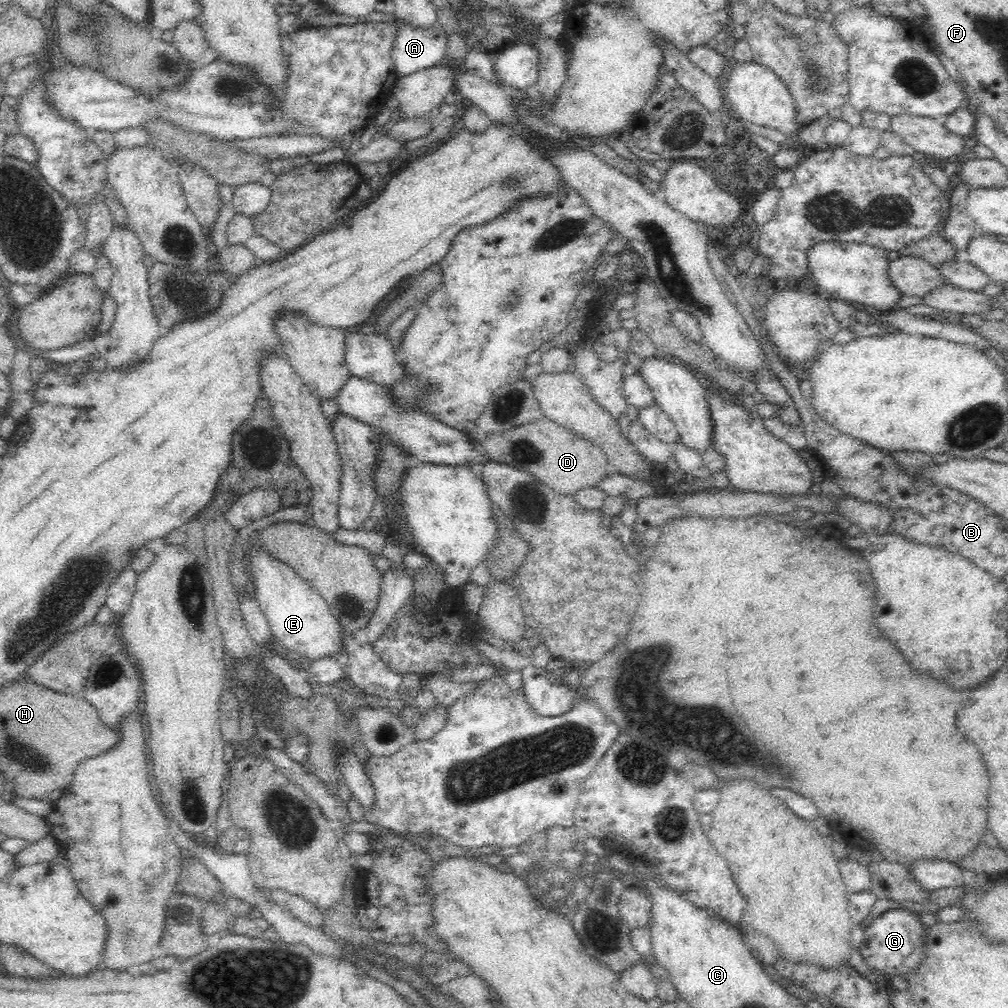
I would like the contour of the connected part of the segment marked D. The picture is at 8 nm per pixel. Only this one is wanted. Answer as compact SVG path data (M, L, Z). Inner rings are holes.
M544 416L512 430L489 434L481 450L489 459L528 472L553 491L566 496L597 486L611 470L599 446Z

